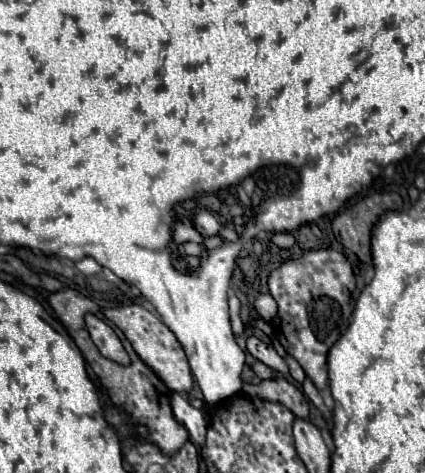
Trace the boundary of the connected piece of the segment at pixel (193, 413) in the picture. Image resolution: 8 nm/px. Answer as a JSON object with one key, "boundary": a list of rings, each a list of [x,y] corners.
{"boundary":[[[172,391],[172,413],[178,419],[178,423],[182,423],[188,433],[190,433],[190,441],[200,447],[206,439],[206,409],[196,409],[188,403],[186,397],[178,395]]]}

